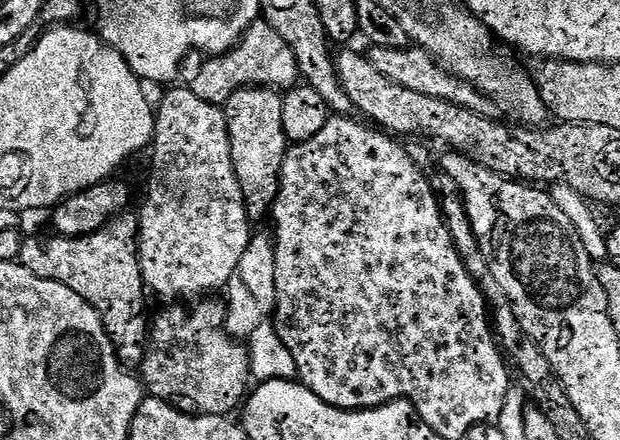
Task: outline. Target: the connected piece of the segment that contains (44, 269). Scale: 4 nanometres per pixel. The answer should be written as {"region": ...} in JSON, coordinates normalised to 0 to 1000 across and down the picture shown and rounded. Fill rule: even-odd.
{"region":[[[216,480],[194,482],[181,500],[173,502],[168,518],[142,536],[50,536],[31,564],[29,598],[47,614],[47,623],[60,623],[60,632],[79,632],[85,641],[98,641],[98,650],[111,650],[118,668],[131,668],[144,695],[156,705],[163,732],[169,741],[192,816],[206,839],[218,841],[229,830],[237,802],[240,770],[240,718],[231,711],[237,682],[231,675],[234,648],[231,616],[224,609],[224,495]]]}

